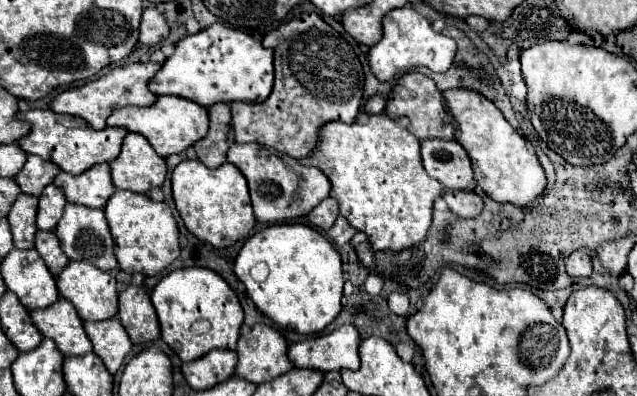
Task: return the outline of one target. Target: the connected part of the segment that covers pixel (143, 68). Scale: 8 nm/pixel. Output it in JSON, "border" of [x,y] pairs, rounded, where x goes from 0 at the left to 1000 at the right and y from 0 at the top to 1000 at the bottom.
{"border":[[[239,154],[235,159],[207,159],[207,164],[182,169],[179,179],[173,179],[170,189],[163,189],[163,194],[157,194],[151,205],[141,205],[141,210],[135,210],[129,220],[107,225],[107,230],[94,235],[82,260],[82,280],[129,295],[141,321],[163,326],[166,301],[173,295],[176,280],[182,280],[188,270],[198,270],[198,265],[239,265],[248,250],[232,225],[232,210],[242,199],[248,174],[251,174],[251,164],[239,159]]]}

